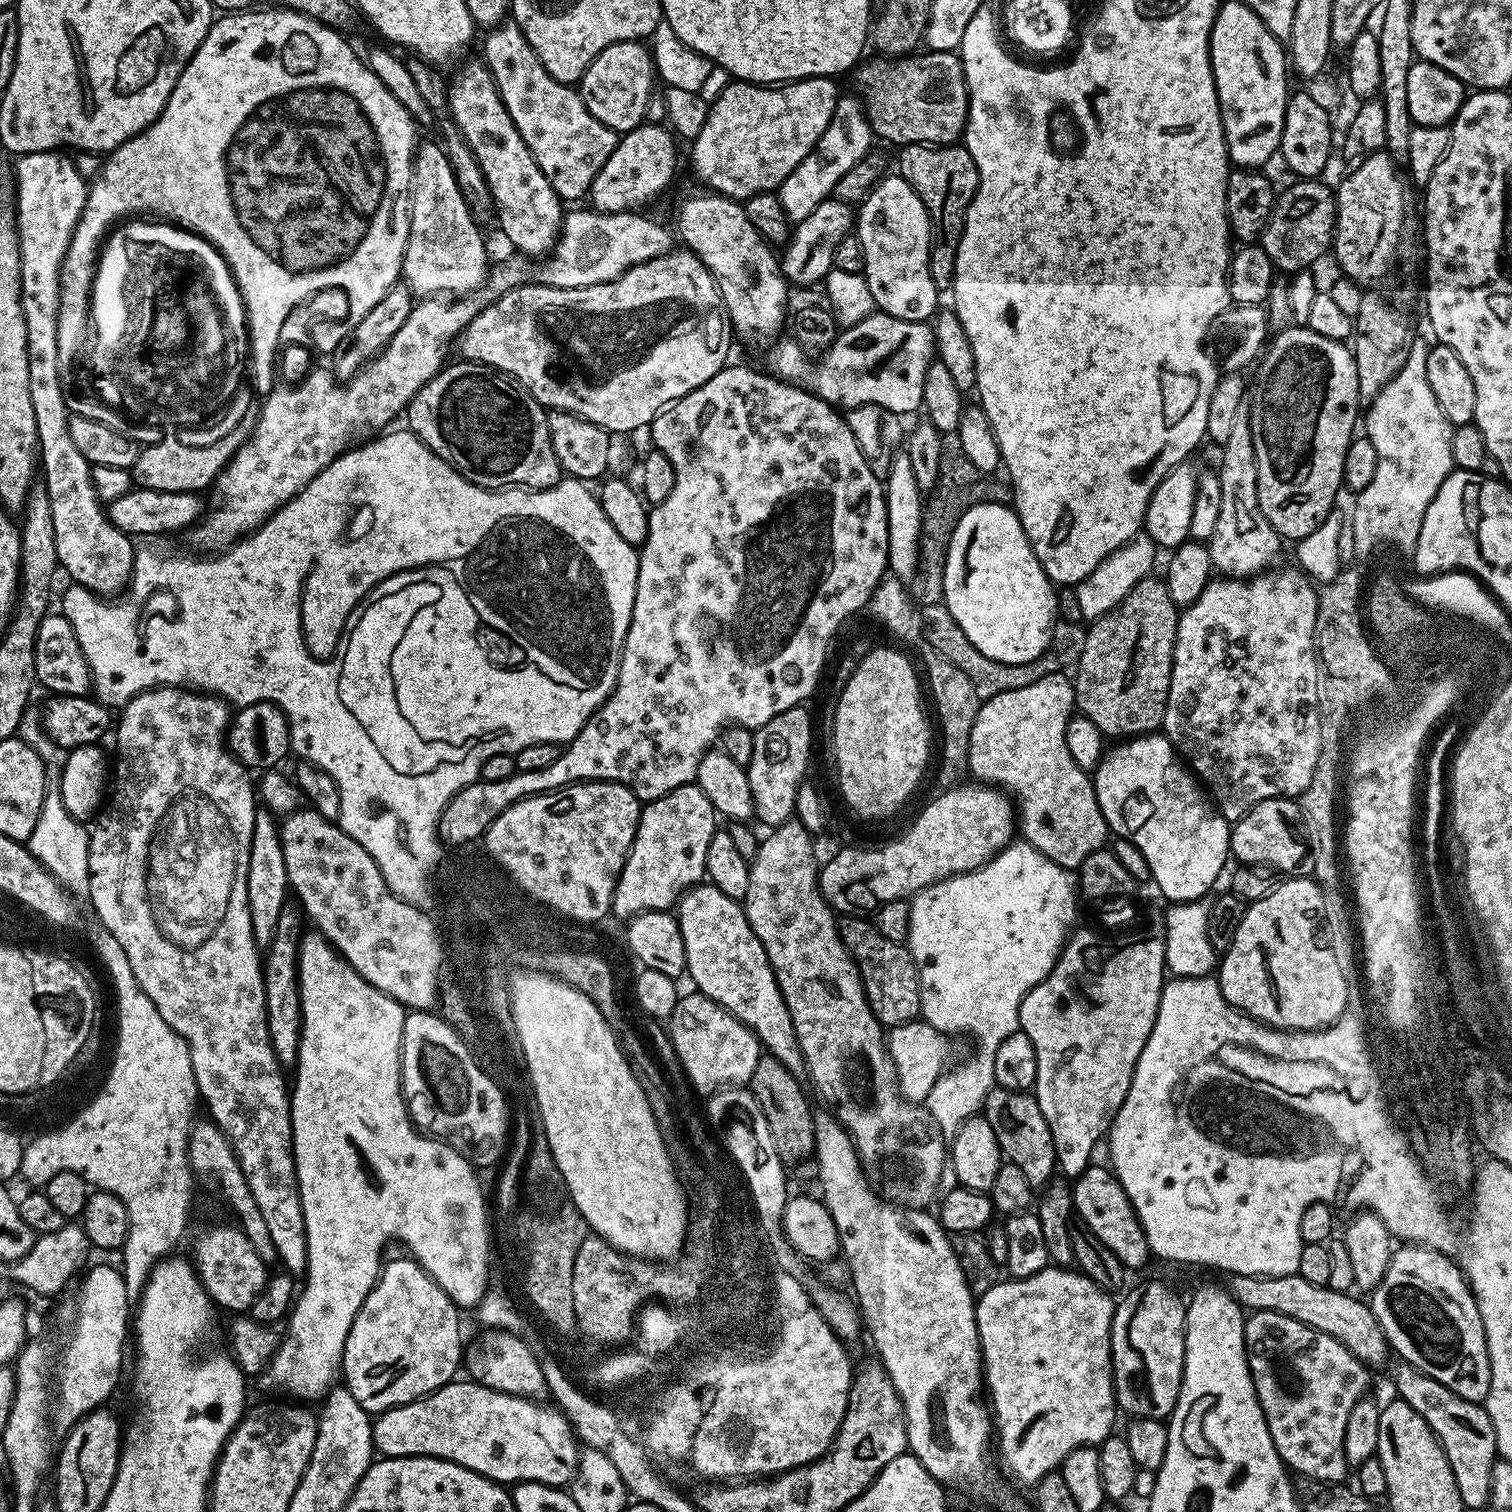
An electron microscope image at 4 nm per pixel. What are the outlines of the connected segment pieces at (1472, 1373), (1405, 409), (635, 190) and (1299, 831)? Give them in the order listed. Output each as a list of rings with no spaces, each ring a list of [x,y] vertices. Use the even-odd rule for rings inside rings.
[[[1415,1242],[1397,1247],[1390,1258],[1390,1266],[1386,1266],[1386,1274],[1382,1274],[1382,1282],[1370,1293],[1370,1307],[1374,1318],[1378,1318],[1382,1326],[1389,1349],[1395,1355],[1397,1352],[1403,1363],[1434,1378],[1434,1382],[1442,1382],[1442,1386],[1454,1390],[1454,1394],[1458,1394],[1462,1400],[1487,1401],[1492,1371],[1482,1314],[1478,1314],[1476,1296],[1452,1257],[1445,1256],[1436,1248],[1425,1248]]]
[[[1413,339],[1406,366],[1402,366],[1396,377],[1367,405],[1366,435],[1370,442],[1374,442],[1374,450],[1378,453],[1378,470],[1374,470],[1370,486],[1355,493],[1356,505],[1352,508],[1352,544],[1364,556],[1370,555],[1383,544],[1388,548],[1397,548],[1400,552],[1415,553],[1418,534],[1422,530],[1422,518],[1426,518],[1426,510],[1438,494],[1438,486],[1442,486],[1442,482],[1454,470],[1450,454],[1450,438],[1454,426],[1446,414],[1442,414],[1442,406],[1438,406],[1438,398],[1434,398],[1434,390],[1430,390],[1430,382],[1426,379],[1429,347],[1429,341]]]
[[[645,122],[623,133],[606,158],[606,166],[594,178],[591,207],[597,212],[630,212],[643,209],[647,200],[662,195],[676,172],[676,142],[677,137],[660,122]]]
[[[1281,798],[1278,800],[1263,800],[1258,802],[1241,820],[1235,821],[1230,828],[1230,852],[1237,856],[1240,864],[1265,864],[1267,868],[1277,873],[1292,874],[1300,863],[1305,863],[1308,852],[1308,841],[1304,835],[1304,822],[1300,819],[1300,805],[1295,799]]]

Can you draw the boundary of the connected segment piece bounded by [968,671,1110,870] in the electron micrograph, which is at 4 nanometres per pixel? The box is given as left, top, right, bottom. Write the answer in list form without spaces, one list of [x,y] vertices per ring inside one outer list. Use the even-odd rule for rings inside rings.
[[[1063,671],[1046,674],[1038,682],[1031,682],[1030,686],[1006,690],[981,703],[978,718],[974,718],[974,730],[970,730],[968,772],[989,786],[1003,785],[1014,801],[1018,828],[1022,836],[1024,832],[1023,839],[1058,866],[1076,870],[1086,858],[1090,858],[1090,854],[1109,843],[1110,829],[1098,806],[1093,777],[1083,772],[1078,762],[1070,758],[1070,750],[1066,750],[1066,726],[1074,714],[1076,690],[1073,681],[1064,675]]]

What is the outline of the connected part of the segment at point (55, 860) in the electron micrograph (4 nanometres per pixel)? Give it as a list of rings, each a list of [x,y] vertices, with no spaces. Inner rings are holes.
[[[59,779],[48,781],[48,791],[44,793],[44,805],[40,811],[38,822],[26,842],[26,847],[44,869],[51,872],[56,883],[63,884],[73,894],[84,894],[88,890],[90,874],[90,854],[88,838],[90,832],[79,820],[73,820],[62,802]]]

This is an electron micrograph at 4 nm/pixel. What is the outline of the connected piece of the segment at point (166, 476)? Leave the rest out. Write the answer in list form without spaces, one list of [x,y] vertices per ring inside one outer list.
[[[244,416],[225,436],[212,440],[209,444],[187,444],[184,440],[175,440],[165,435],[158,442],[143,445],[134,462],[131,474],[139,487],[163,492],[195,492],[197,494],[211,489],[216,475],[234,458],[234,454],[248,440],[248,435],[256,425],[256,416]]]

